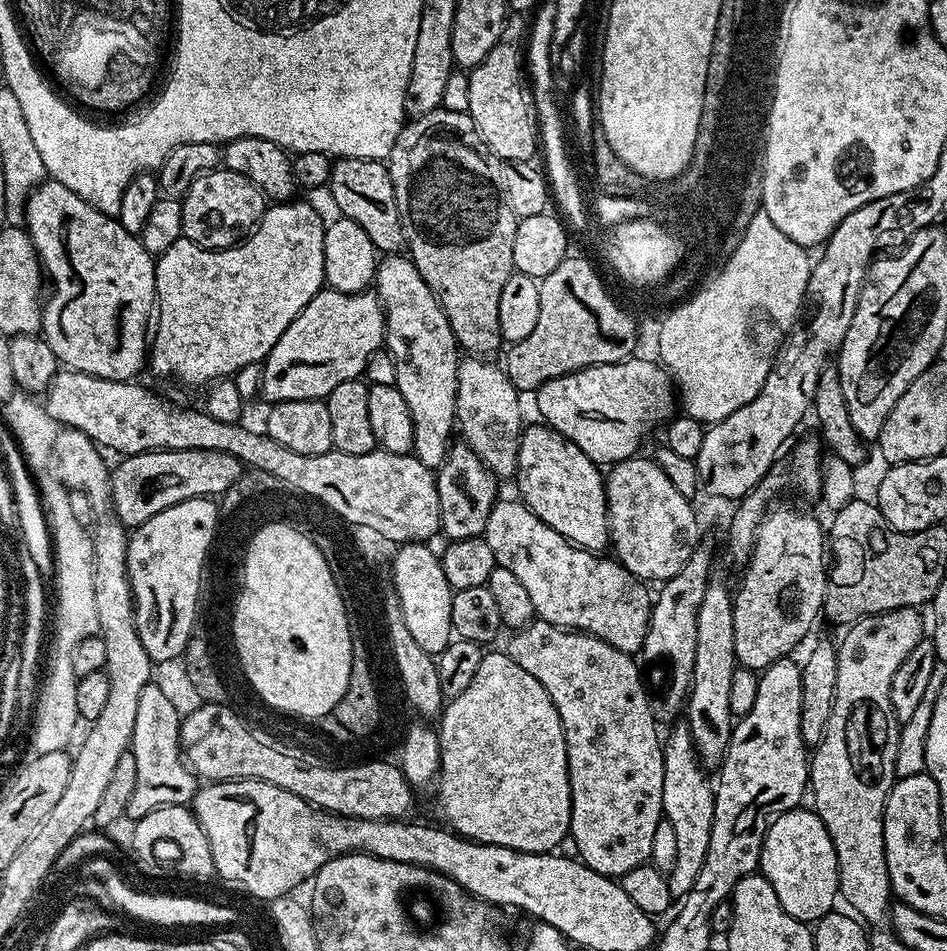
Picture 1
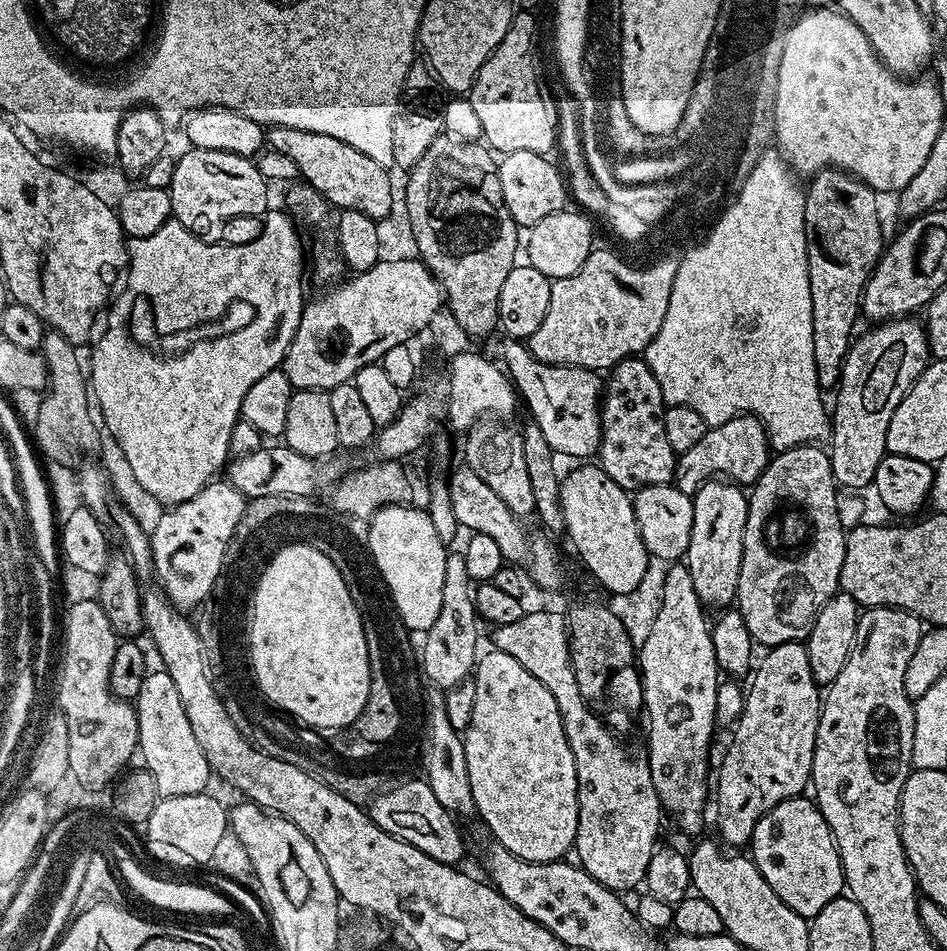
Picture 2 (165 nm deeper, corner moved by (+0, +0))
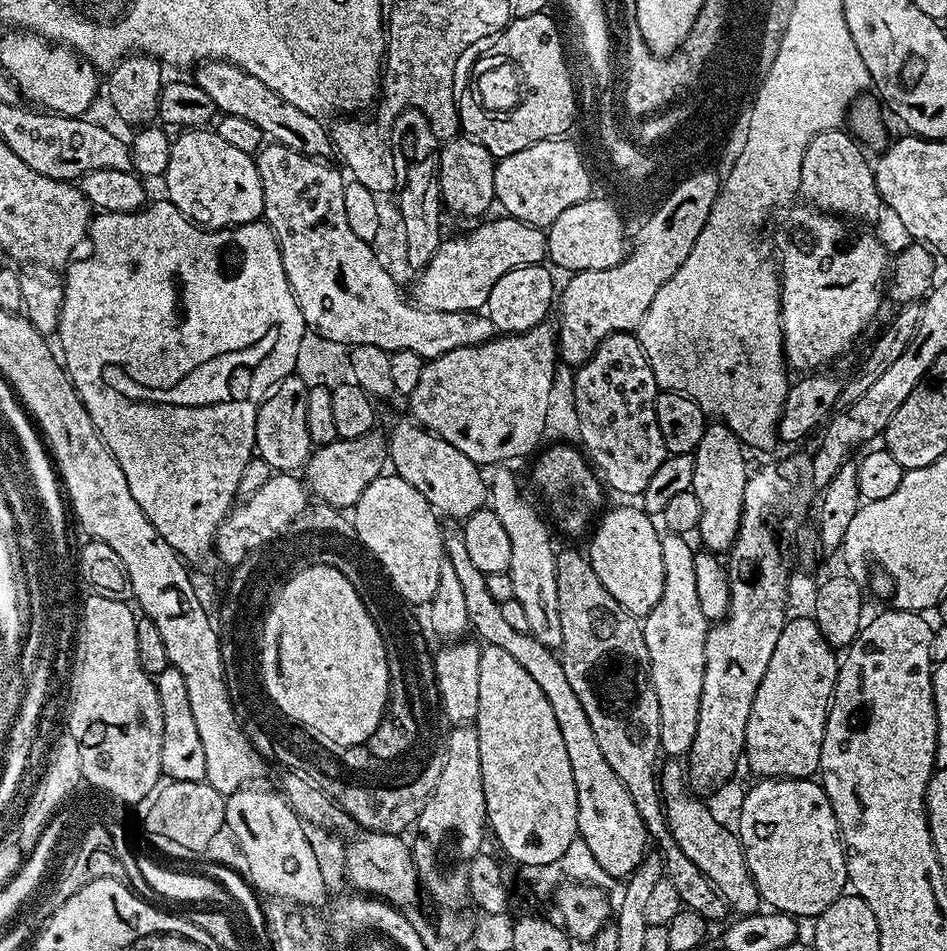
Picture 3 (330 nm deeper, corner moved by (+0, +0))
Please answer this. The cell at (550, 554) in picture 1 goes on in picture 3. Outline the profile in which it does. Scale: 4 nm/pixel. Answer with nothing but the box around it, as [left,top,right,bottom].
[386,418,486,522]

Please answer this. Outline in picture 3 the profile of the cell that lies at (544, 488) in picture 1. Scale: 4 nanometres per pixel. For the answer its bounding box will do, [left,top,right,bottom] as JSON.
[586,507,662,618]

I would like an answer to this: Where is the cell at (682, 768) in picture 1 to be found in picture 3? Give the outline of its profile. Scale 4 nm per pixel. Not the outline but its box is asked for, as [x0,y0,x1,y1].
[642,534,710,758]

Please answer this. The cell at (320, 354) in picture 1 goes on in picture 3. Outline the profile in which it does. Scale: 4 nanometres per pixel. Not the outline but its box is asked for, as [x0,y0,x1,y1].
[410,214,548,312]

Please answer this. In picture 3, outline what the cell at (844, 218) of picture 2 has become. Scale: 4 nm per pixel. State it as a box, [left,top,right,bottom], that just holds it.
[799,128,882,220]

